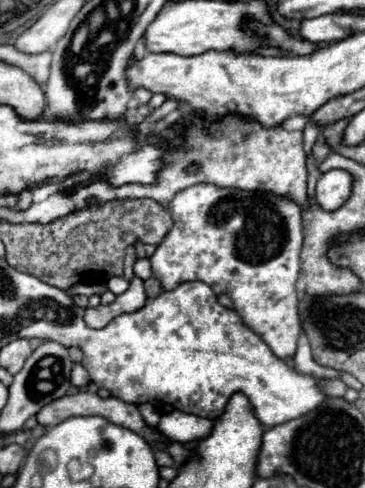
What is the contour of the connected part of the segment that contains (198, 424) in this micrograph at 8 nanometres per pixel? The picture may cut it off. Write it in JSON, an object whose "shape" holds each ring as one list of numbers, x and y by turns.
{"shape":[[172,411,160,417,158,429,172,441,178,443,190,443,204,439,212,431,212,421,206,417,196,417,192,413]]}

